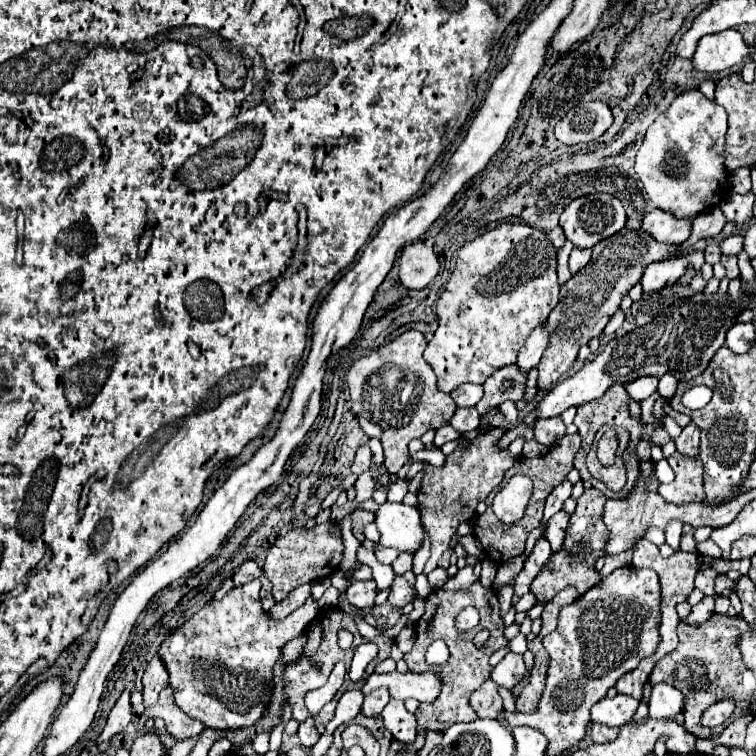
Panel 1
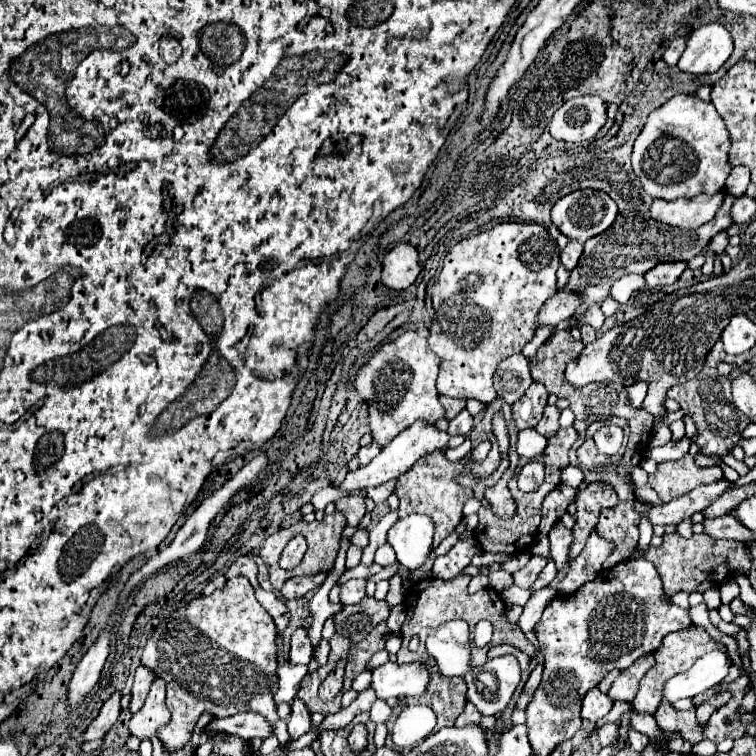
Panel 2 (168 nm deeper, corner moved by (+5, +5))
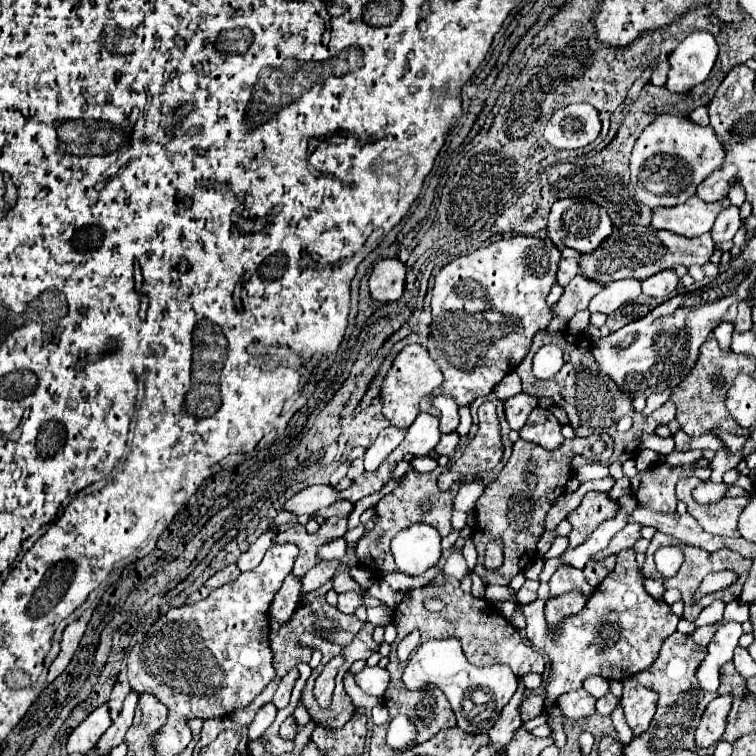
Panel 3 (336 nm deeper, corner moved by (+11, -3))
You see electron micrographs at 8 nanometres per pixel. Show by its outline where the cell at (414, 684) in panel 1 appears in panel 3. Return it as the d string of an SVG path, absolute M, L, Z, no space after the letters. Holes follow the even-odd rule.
M365 666L359 674L355 674L355 682L363 692L381 698L389 686L389 672L379 666L375 666L375 668Z

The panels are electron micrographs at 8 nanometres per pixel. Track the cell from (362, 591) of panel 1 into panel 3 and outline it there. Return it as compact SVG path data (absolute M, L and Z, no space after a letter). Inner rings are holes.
M351 590L351 592L343 592L343 594L339 594L339 606L337 606L337 608L339 608L343 614L353 614L353 612L355 612L359 606L370 608L382 605L383 602L369 596L367 592L359 594L359 592Z

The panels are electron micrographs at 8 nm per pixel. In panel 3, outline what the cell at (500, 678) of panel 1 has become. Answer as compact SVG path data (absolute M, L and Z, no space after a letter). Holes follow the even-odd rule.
M429 640L409 660L403 682L407 688L423 688L433 684L445 692L457 718L457 728L469 734L487 734L499 720L503 706L517 690L517 678L505 666L477 668L465 658L459 640Z

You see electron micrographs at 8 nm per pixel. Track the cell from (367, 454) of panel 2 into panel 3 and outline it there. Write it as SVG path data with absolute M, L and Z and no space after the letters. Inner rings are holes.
M387 426L375 440L375 444L365 452L365 470L373 472L379 468L379 464L401 444L405 438L407 428L397 428L397 426Z

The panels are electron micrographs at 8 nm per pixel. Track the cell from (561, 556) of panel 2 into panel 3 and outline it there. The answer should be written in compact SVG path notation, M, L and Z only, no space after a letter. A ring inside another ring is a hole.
M559 566L553 578L549 580L549 586L551 586L551 598L573 592L577 588L585 598L589 598L593 592L593 588L589 586L589 582L583 576L583 570L577 570L573 566Z

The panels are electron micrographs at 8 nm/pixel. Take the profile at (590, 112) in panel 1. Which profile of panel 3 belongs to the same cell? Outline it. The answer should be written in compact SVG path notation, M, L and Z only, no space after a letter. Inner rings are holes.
M571 104L557 110L545 126L545 138L557 150L591 144L601 132L601 120L591 104Z

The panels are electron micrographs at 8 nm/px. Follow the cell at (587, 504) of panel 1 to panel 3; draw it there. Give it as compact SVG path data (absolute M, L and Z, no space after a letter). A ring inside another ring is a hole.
M587 492L581 504L567 514L567 520L573 524L569 534L569 548L583 544L591 532L603 522L617 516L617 504L603 492Z

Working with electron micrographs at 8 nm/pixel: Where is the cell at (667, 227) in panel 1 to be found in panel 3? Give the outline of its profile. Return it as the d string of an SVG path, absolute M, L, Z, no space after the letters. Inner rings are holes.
M691 196L685 204L673 208L655 208L651 228L669 230L685 238L697 238L711 230L717 214L729 206L729 200L705 204L699 196Z

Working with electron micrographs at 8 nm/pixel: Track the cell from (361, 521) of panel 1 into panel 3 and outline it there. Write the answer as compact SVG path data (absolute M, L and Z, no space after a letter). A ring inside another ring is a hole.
M339 500L335 504L331 504L329 508L323 508L317 516L321 518L331 518L331 516L349 516L353 512L353 504L347 500Z

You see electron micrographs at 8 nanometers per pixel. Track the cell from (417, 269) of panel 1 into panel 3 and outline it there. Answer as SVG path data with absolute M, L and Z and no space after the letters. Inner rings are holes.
M397 258L375 264L369 276L369 292L377 302L395 302L405 290L405 266Z

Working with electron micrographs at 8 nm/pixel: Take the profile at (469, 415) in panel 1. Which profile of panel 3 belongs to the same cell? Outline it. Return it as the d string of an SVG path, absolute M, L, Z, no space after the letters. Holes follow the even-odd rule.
M453 432L453 434L443 434L441 440L439 440L439 444L435 446L435 452L449 456L449 454L457 448L457 444L459 444L459 434L457 434L457 432Z

